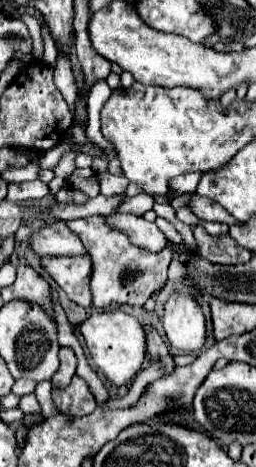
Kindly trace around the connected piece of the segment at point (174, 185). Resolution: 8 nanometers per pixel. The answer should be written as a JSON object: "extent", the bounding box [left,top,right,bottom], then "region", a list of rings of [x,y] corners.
{"extent":[167,173,199,199],"region":[[[183,173],[175,179],[169,181],[169,191],[167,191],[167,197],[169,199],[175,199],[179,195],[185,195],[185,193],[193,193],[197,183],[199,183],[199,173]]]}

